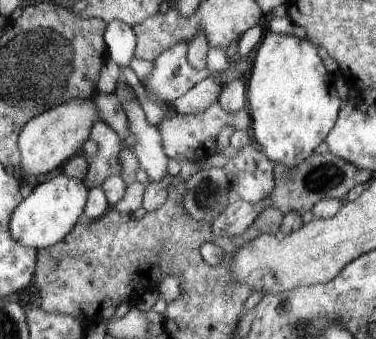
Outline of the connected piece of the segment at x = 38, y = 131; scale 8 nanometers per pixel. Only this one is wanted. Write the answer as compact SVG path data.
M96 95L89 99L71 99L30 119L21 130L18 139L21 153L19 166L21 178L37 178L38 175L47 175L54 169L62 167L74 156L80 154L81 147L89 140L93 124L99 121L94 101Z

